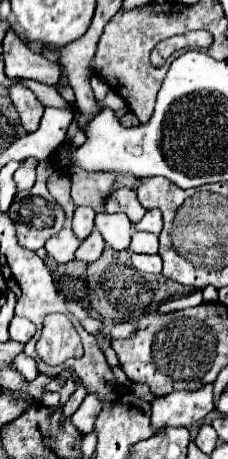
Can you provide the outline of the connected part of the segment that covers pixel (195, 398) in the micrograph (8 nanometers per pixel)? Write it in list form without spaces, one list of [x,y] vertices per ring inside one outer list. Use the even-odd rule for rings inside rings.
[[[204,386],[194,392],[172,392],[164,398],[152,400],[152,426],[158,430],[156,434],[164,434],[166,428],[190,428],[200,422],[210,410],[212,404],[212,386]]]

